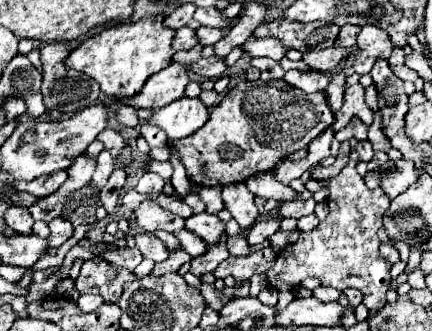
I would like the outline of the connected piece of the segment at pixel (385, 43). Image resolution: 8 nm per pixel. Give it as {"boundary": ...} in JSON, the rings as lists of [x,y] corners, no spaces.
{"boundary":[[[374,24],[362,26],[362,30],[356,38],[356,44],[360,48],[360,54],[356,56],[356,62],[354,62],[356,74],[368,74],[372,70],[374,62],[378,58],[388,58],[392,48],[394,48],[388,32],[374,26]]]}

